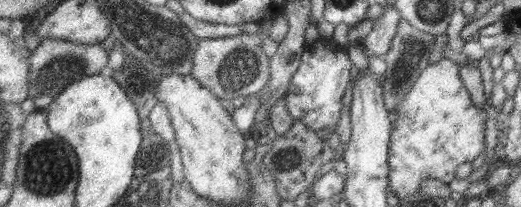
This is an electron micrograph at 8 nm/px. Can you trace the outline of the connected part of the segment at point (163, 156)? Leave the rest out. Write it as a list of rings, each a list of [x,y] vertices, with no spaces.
[[[149,118],[142,119],[141,123],[143,126],[143,146],[138,154],[138,160],[136,160],[135,178],[151,174],[153,171],[169,167],[171,164],[172,150],[159,135],[155,134]]]

